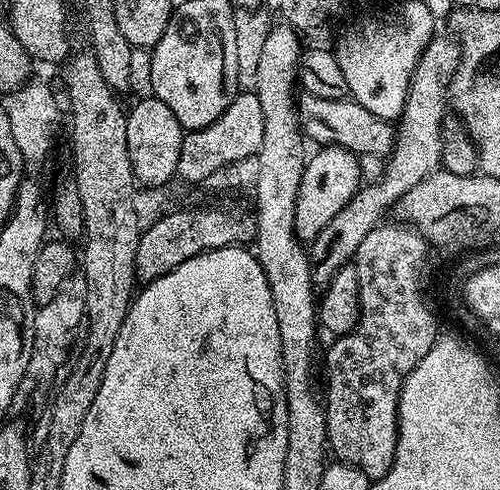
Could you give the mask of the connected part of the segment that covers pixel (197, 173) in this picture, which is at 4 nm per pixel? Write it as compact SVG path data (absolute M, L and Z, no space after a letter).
M239 92L229 103L228 109L212 125L183 134L177 162L177 176L190 183L207 182L217 170L248 157L257 156L258 149L263 143L263 133L264 113L261 112L257 92Z

